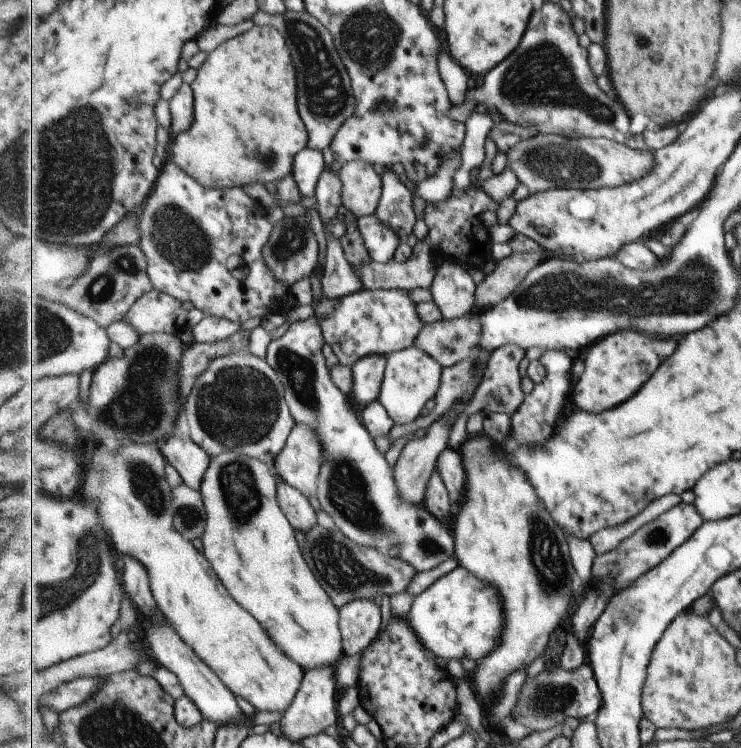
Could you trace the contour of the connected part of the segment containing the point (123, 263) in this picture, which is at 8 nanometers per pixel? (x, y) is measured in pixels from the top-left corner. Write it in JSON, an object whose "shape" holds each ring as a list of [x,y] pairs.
{"shape":[[[127,244],[117,246],[105,254],[94,253],[86,272],[67,290],[65,304],[107,329],[111,324],[123,321],[125,314],[144,293],[153,289],[153,282],[147,272],[145,252],[138,244]]]}

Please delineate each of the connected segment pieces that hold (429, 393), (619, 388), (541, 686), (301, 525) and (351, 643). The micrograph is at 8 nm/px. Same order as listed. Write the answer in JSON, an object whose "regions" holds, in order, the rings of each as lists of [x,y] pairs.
{"regions":[[[[415,346],[388,356],[385,376],[378,400],[385,406],[395,424],[409,424],[417,420],[429,400],[435,400],[441,388],[444,368],[429,353]]],[[[635,330],[606,336],[587,348],[584,371],[573,386],[572,402],[587,412],[603,412],[615,408],[629,400],[673,352],[675,340],[665,340]]],[[[583,664],[579,670],[574,671],[569,671],[562,665],[553,670],[545,669],[535,678],[528,676],[524,682],[509,718],[523,724],[530,732],[549,730],[557,725],[565,726],[563,723],[566,718],[589,719],[594,717],[604,704],[596,672],[593,672],[589,664]]],[[[277,475],[277,480],[280,481],[281,508],[287,513],[288,519],[292,521],[293,528],[306,535],[309,530],[313,530],[317,526],[315,508],[311,506],[311,502],[301,490],[287,484],[279,475]]],[[[357,599],[340,608],[344,655],[357,656],[371,646],[383,630],[381,608],[369,599]]]]}

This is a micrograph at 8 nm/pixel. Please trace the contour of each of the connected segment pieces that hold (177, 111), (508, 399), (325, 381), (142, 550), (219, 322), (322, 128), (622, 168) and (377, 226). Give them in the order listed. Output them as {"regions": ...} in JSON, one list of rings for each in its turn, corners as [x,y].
{"regions":[[[[182,84],[170,100],[172,134],[176,137],[187,132],[195,122],[194,90],[192,85]]],[[[517,344],[503,345],[495,350],[495,352],[492,352],[491,360],[489,360],[489,368],[487,368],[487,372],[485,372],[471,404],[465,408],[467,412],[463,412],[463,414],[459,416],[459,420],[457,420],[457,424],[453,426],[453,434],[451,434],[450,438],[451,447],[460,451],[461,444],[467,439],[464,425],[469,422],[471,414],[477,414],[477,412],[484,414],[488,412],[504,412],[509,417],[512,417],[513,414],[521,408],[526,394],[523,390],[520,366],[525,357],[527,357],[526,349],[517,346]]],[[[315,312],[312,318],[289,324],[284,334],[271,342],[267,356],[281,379],[296,424],[315,428],[324,441],[328,463],[321,472],[317,490],[321,509],[355,544],[378,548],[385,554],[395,546],[399,548],[398,556],[413,564],[417,572],[433,570],[445,560],[455,558],[456,536],[429,510],[401,498],[395,469],[387,462],[385,453],[375,446],[372,433],[362,423],[350,398],[339,392],[333,382],[325,358],[325,343]]],[[[127,441],[114,450],[109,450],[100,444],[91,454],[93,458],[89,458],[91,464],[85,476],[83,494],[87,498],[99,500],[99,522],[113,541],[113,548],[117,554],[135,558],[141,562],[143,568],[147,568],[155,600],[166,620],[180,632],[181,638],[200,655],[201,660],[207,662],[213,672],[221,677],[225,686],[250,703],[256,711],[286,711],[296,699],[307,673],[297,662],[287,658],[271,642],[261,624],[243,606],[237,604],[237,600],[219,580],[220,576],[215,574],[216,569],[208,561],[204,551],[199,552],[193,546],[193,542],[177,530],[173,489],[165,478],[165,466],[168,461],[159,445]]],[[[203,316],[201,320],[195,324],[192,330],[192,344],[200,343],[216,343],[227,340],[236,332],[239,332],[243,326],[241,322],[231,322],[225,318],[217,316]]],[[[261,10],[253,22],[257,26],[270,25],[282,32],[293,50],[293,64],[297,64],[297,88],[301,88],[301,116],[309,131],[309,148],[325,150],[331,147],[339,129],[355,112],[355,91],[352,80],[337,50],[333,34],[309,11],[287,11],[272,15]]],[[[538,133],[515,146],[506,157],[506,166],[511,166],[520,182],[527,185],[532,193],[554,188],[597,189],[601,186],[621,186],[625,182],[643,178],[655,164],[653,154],[645,154],[645,150],[633,150],[625,143],[607,137],[567,138]]],[[[374,217],[363,221],[361,230],[373,261],[386,263],[394,258],[402,243],[395,230],[374,220]]]]}

